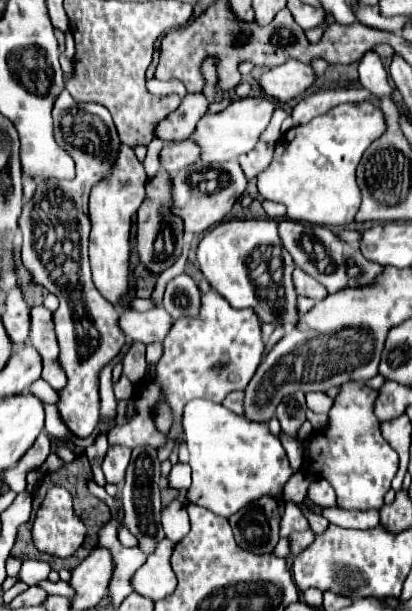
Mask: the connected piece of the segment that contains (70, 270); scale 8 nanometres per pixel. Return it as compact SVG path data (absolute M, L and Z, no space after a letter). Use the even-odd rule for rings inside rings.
M66 88L54 102L52 118L54 138L58 146L76 162L76 176L72 180L40 178L34 196L22 208L18 226L24 234L24 266L30 270L36 284L44 286L60 300L60 306L54 312L54 324L60 344L60 364L66 370L68 386L60 392L58 410L68 430L74 436L86 438L92 434L100 418L98 372L120 352L126 342L126 336L118 324L118 312L96 290L88 264L88 236L92 228L88 216L90 190L110 176L122 142L112 116L104 106L94 102L76 102Z

